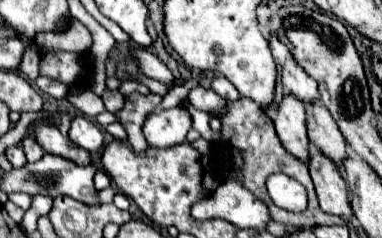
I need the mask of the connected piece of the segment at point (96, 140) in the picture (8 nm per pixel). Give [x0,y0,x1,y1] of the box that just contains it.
[68,116,104,152]

